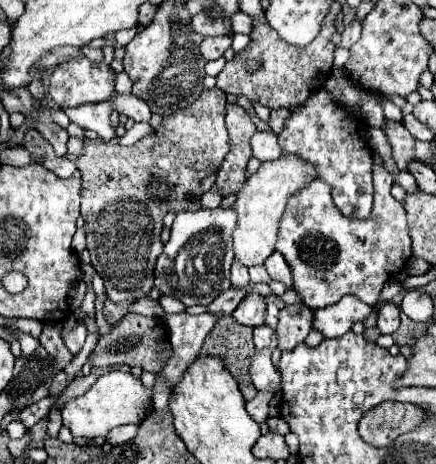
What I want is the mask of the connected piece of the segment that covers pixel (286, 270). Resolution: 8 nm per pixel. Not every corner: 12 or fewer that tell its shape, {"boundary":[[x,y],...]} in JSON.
{"boundary":[[280,252],[264,262],[272,280],[292,286],[292,270]]}

